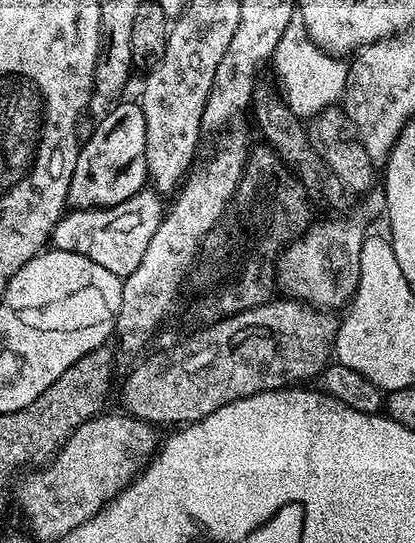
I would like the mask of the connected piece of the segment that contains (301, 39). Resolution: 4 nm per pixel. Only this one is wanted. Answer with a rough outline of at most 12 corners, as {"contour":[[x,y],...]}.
{"contour":[[292,18],[270,67],[301,120],[337,106],[348,76]]}

